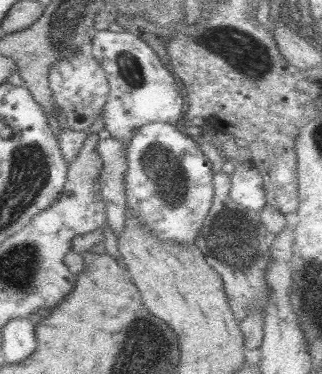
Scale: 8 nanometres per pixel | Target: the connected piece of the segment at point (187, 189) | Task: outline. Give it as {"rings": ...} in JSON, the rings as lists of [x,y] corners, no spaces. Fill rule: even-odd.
{"rings":[[[153,122],[141,126],[131,136],[126,151],[127,169],[123,182],[125,199],[128,209],[135,211],[138,222],[141,222],[148,232],[162,239],[162,242],[173,242],[180,246],[194,244],[199,230],[203,227],[204,218],[213,207],[214,185],[212,163],[198,148],[199,145],[192,137],[183,133],[170,123]]]}

